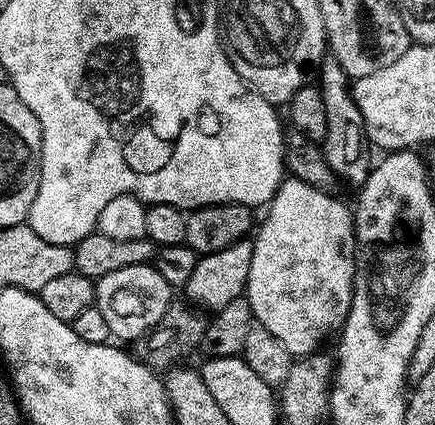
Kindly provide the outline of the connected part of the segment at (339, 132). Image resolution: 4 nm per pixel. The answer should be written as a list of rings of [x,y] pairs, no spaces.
[[[332,57],[324,58],[318,68],[318,75],[317,86],[325,101],[325,137],[321,140],[323,156],[329,169],[333,169],[333,173],[337,173],[337,177],[346,186],[348,183],[352,189],[358,189],[369,177],[373,166],[367,126],[361,117],[361,109],[357,109],[357,101],[351,96],[349,77],[341,69],[339,62]]]

